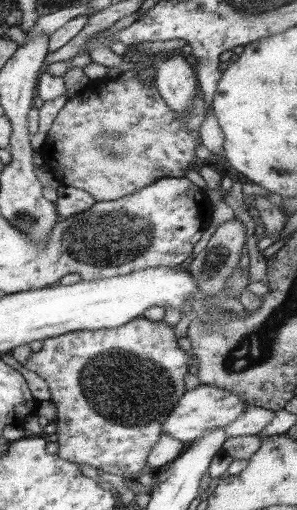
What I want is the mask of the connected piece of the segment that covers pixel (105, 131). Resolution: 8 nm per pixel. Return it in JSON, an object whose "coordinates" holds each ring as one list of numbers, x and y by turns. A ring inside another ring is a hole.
{"coordinates":[[155,70,153,76,141,78,139,74,131,80,119,82,115,80,89,80,87,86,77,92,73,98,65,102,65,108,59,110,53,120,43,146,37,150,43,158,43,166,53,174,55,182,61,186,71,186,83,192,89,192,95,202,109,202,117,198,125,198,135,190,145,186,153,186,161,178,185,178,191,168,201,166,197,148,201,146,201,122,207,116,207,108,199,94,193,96,193,104,187,110,173,110,165,100,161,100,155,86]]}

